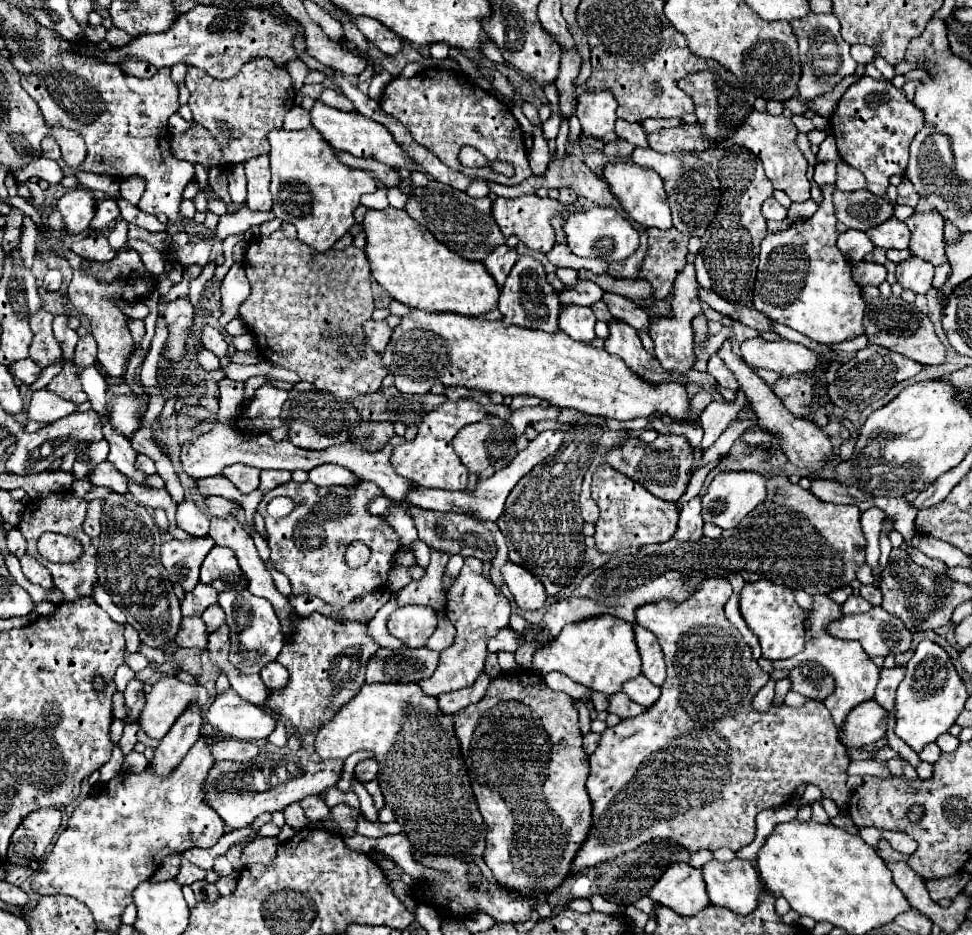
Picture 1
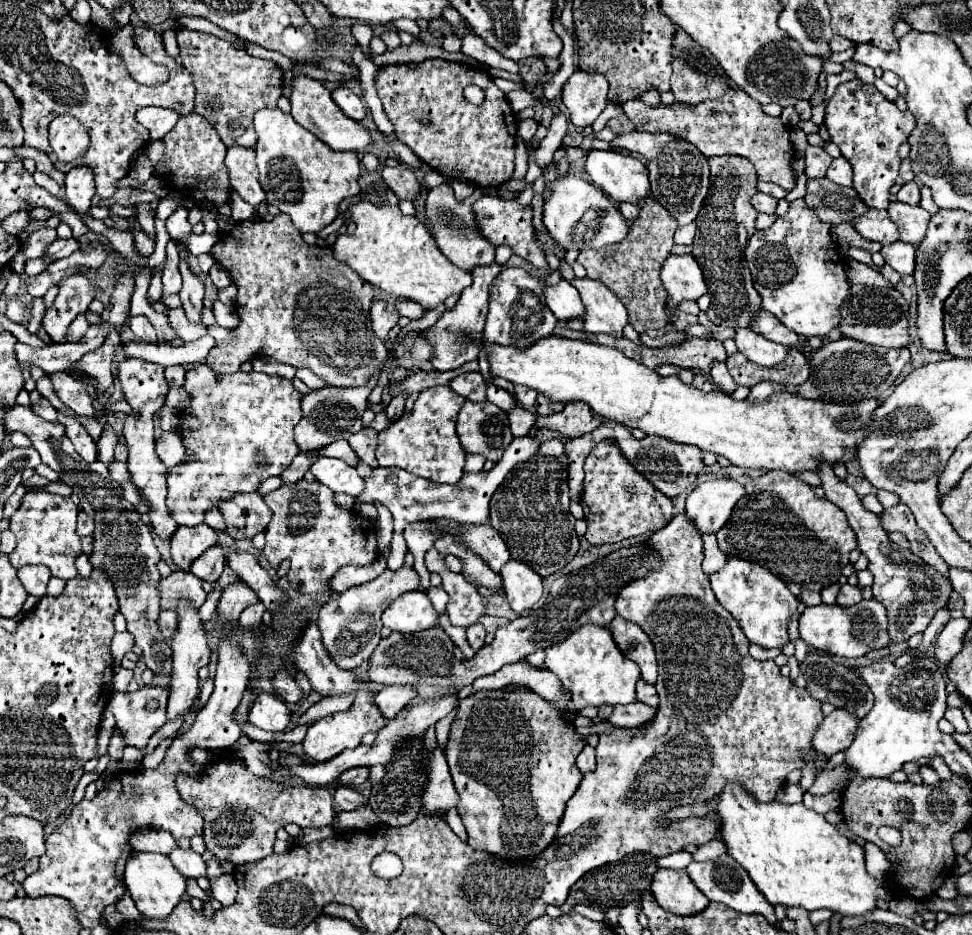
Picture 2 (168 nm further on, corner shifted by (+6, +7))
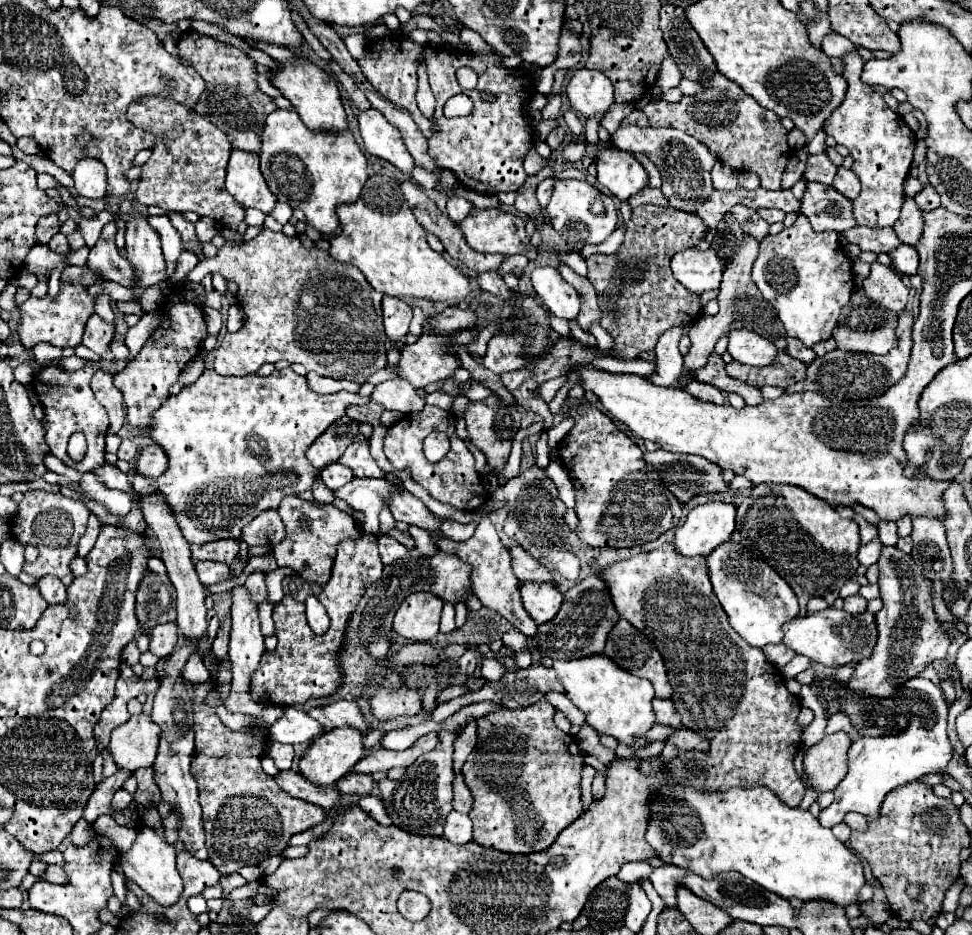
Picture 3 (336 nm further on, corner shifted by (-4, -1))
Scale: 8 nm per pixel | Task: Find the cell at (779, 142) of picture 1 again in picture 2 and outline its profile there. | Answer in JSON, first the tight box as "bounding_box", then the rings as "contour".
{"bounding_box":[623,90,795,192],"contour":[[[729,90],[719,100],[701,102],[697,106],[687,106],[675,102],[673,106],[645,106],[643,100],[629,100],[623,104],[623,112],[635,124],[637,132],[649,134],[673,134],[683,140],[695,144],[703,156],[713,154],[739,154],[753,162],[759,180],[779,184],[783,190],[791,192],[795,186],[795,170],[793,170],[793,144],[791,130],[781,122],[781,118],[767,116],[757,100],[753,100],[743,90]]]}

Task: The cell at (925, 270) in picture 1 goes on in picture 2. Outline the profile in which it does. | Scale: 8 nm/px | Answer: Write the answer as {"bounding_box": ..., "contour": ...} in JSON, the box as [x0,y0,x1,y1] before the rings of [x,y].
{"bounding_box":[881,242,915,276],"contour":[[[893,242],[889,246],[883,246],[881,254],[883,254],[885,262],[893,270],[897,270],[901,276],[913,274],[913,270],[915,270],[915,246],[903,244],[903,242]]]}

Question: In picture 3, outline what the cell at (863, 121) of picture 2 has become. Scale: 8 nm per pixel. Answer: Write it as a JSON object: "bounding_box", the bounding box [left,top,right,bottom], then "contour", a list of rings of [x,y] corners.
{"bounding_box":[823,50,915,228],"contour":[[[853,50],[843,58],[843,76],[849,82],[845,100],[829,116],[823,130],[827,136],[833,136],[837,144],[843,144],[849,150],[849,156],[855,160],[851,170],[861,180],[861,194],[853,200],[853,218],[859,226],[885,228],[897,222],[901,204],[903,204],[903,182],[907,180],[909,166],[913,160],[915,134],[907,128],[903,118],[895,114],[871,86],[861,82],[863,58]]]}

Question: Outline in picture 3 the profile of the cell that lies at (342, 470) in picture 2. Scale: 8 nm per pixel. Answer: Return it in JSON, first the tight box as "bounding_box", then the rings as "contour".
{"bounding_box":[321,464,353,490],"contour":[[[329,464],[321,470],[321,478],[329,490],[337,490],[353,480],[353,470],[343,464]]]}

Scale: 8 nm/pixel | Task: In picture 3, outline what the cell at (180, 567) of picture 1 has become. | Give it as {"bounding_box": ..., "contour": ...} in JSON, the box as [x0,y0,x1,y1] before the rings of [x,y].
{"bounding_box":[191,540,239,564],"contour":[[[215,540],[207,542],[203,546],[191,546],[191,558],[193,562],[201,560],[215,560],[215,562],[225,562],[233,564],[239,556],[239,542],[237,540]]]}

